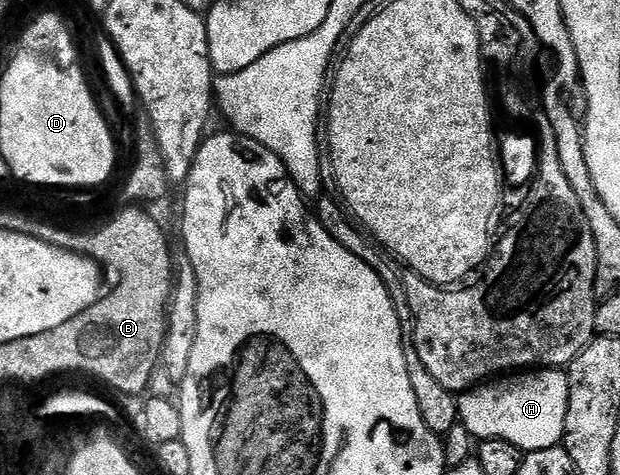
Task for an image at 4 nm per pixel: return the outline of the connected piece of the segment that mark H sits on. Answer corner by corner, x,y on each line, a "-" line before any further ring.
533,368
512,376
478,384
457,398
460,425
473,434
474,439
507,440
515,448
542,450
558,445
565,437
569,375
561,368

